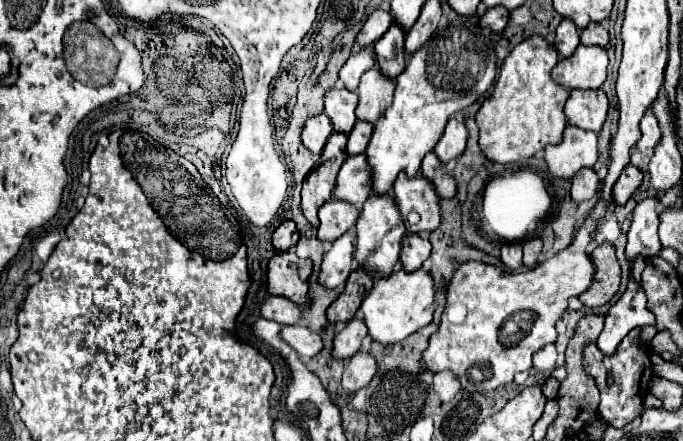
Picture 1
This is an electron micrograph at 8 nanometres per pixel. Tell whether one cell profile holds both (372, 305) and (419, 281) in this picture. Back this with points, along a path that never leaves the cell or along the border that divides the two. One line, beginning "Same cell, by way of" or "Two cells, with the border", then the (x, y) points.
Same cell, by way of (396, 302)

